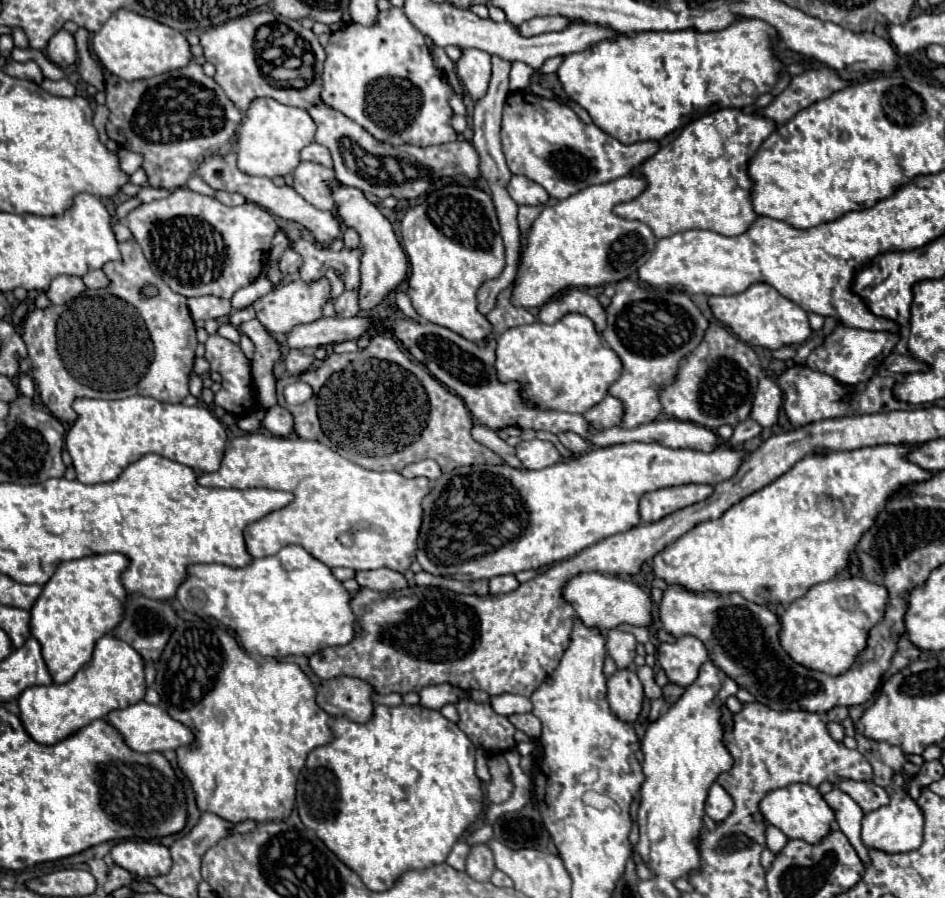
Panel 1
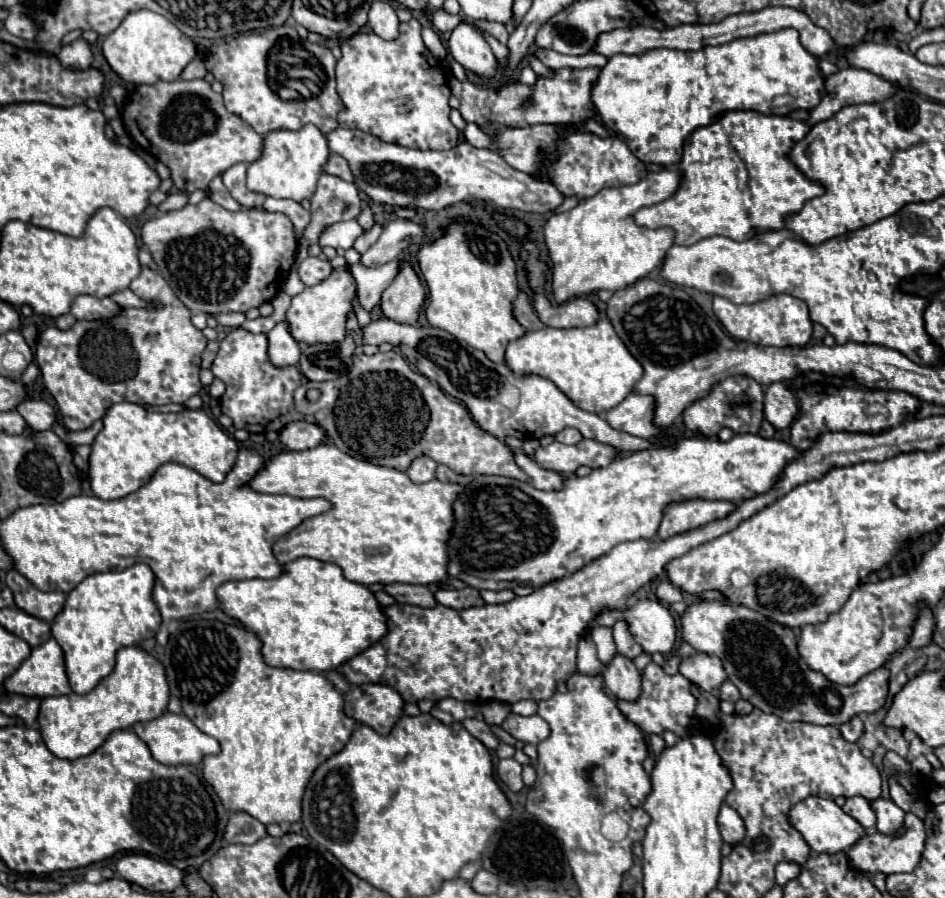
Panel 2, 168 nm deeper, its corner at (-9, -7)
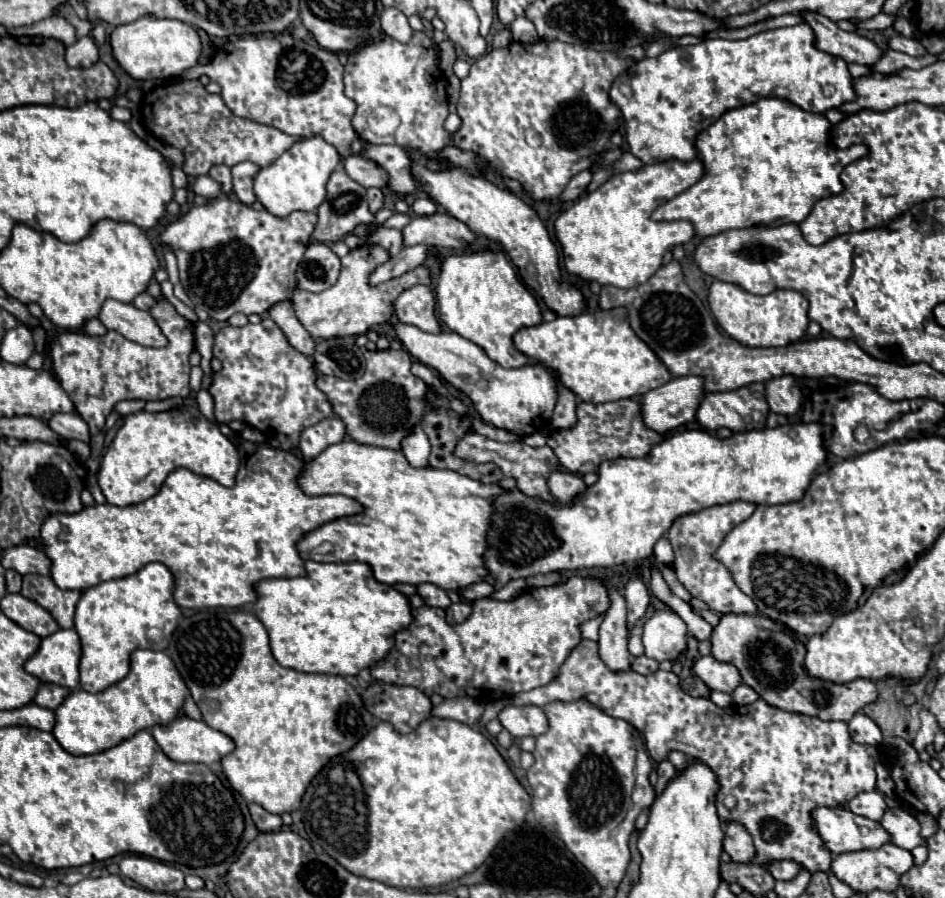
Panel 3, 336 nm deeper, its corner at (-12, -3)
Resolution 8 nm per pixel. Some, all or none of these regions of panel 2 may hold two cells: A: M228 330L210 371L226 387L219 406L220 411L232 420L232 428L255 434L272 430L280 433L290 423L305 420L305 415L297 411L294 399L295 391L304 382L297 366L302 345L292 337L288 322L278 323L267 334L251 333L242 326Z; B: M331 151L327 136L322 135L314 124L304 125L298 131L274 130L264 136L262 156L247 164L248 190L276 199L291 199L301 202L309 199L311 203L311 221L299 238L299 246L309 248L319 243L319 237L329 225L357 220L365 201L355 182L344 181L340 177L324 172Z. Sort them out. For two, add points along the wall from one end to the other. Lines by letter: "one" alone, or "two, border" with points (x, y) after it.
A: two, border (267, 334), (267, 355), (269, 360), (278, 367), (290, 364), (296, 365)
B: two, border (323, 171), (316, 181), (316, 187), (310, 199)

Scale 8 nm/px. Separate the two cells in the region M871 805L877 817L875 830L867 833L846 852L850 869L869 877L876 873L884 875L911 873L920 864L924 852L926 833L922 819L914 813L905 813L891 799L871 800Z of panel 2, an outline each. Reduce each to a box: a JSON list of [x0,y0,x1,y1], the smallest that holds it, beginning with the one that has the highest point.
[[871,798,905,835],[846,813,926,877]]

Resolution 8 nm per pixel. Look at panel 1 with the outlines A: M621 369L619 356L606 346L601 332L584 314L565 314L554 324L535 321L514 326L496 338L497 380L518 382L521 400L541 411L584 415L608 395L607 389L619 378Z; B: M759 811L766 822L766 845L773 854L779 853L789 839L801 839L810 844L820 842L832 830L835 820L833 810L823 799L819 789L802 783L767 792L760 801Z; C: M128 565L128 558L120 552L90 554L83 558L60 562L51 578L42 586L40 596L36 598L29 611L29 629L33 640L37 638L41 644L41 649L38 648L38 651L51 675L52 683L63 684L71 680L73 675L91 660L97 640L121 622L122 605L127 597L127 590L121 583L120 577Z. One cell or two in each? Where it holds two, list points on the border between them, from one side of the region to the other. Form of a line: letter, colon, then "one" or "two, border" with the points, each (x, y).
A: one
B: two, border (766, 825), (772, 824), (778, 827), (790, 838)
C: one

